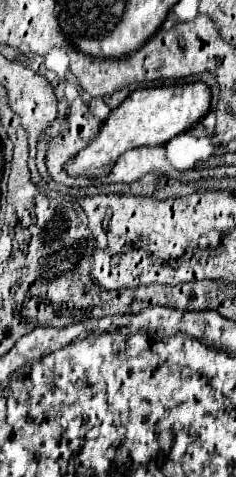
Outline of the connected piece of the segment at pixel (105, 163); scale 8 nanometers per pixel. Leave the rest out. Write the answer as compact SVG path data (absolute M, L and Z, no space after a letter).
M203 82L135 90L119 104L119 108L115 108L109 114L109 118L103 122L99 130L99 136L67 164L67 172L71 176L87 176L87 178L105 176L111 172L117 158L127 150L139 146L167 144L177 134L193 128L193 124L197 124L209 112L209 108L211 108L211 92L209 86Z

